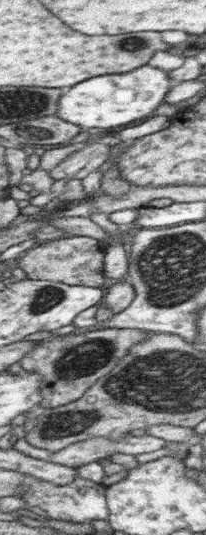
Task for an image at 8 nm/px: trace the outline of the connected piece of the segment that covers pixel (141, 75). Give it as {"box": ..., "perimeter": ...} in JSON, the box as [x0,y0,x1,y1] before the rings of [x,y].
{"box":[57,65,176,129],"perimeter":[[[144,65],[130,73],[116,73],[116,75],[100,75],[96,79],[88,79],[76,87],[72,87],[60,99],[60,109],[57,115],[70,123],[84,129],[99,127],[100,129],[114,129],[122,125],[130,125],[134,121],[150,117],[162,103],[170,90],[176,86],[176,80],[168,72]]]}

